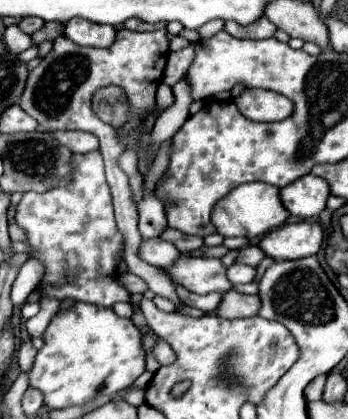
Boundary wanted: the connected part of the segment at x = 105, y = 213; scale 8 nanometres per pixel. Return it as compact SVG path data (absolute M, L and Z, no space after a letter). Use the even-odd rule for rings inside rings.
M100 151L72 155L70 185L48 189L46 193L24 193L18 203L16 223L28 237L32 257L44 267L44 275L30 293L28 303L40 303L46 297L86 301L104 307L118 301L132 303L130 293L116 278L116 265L122 257L122 237L114 221L112 195Z

